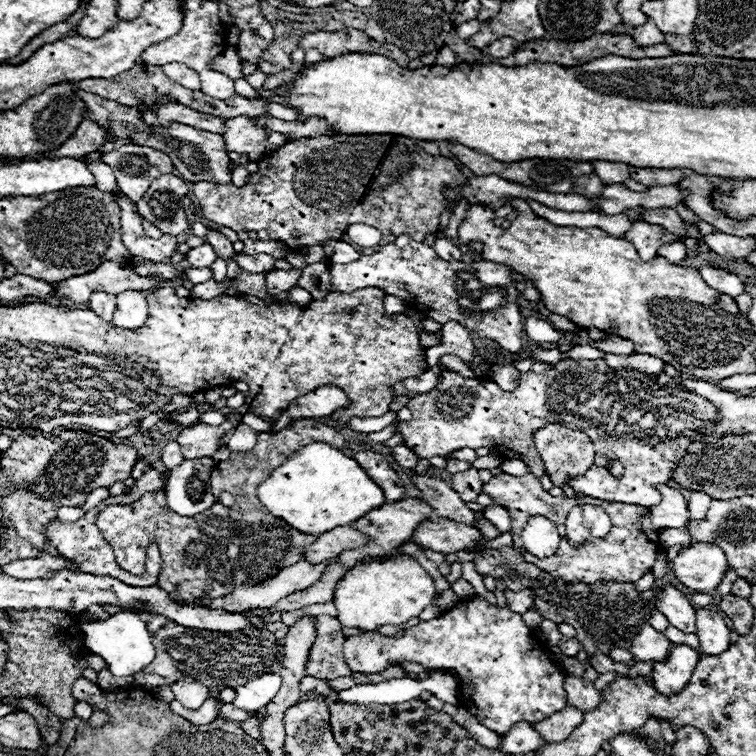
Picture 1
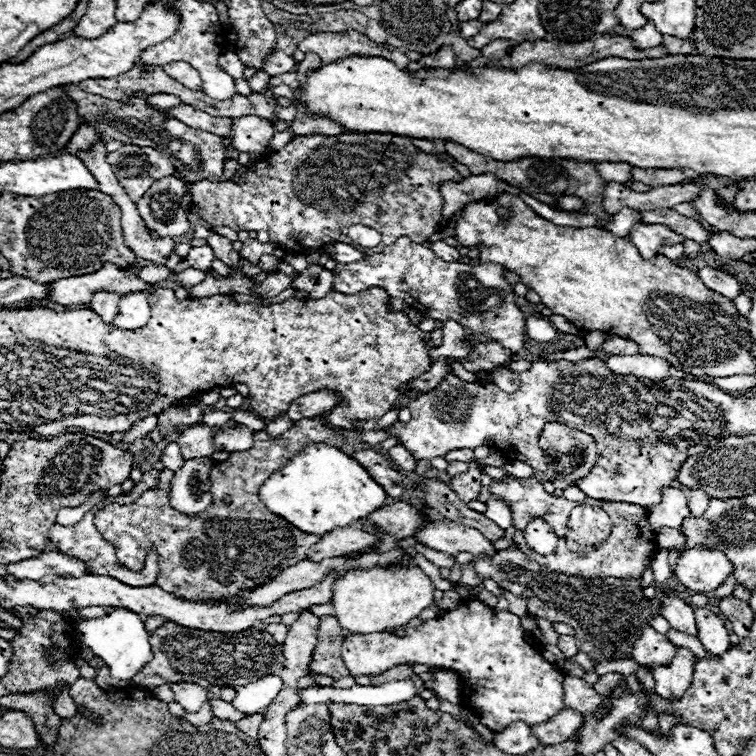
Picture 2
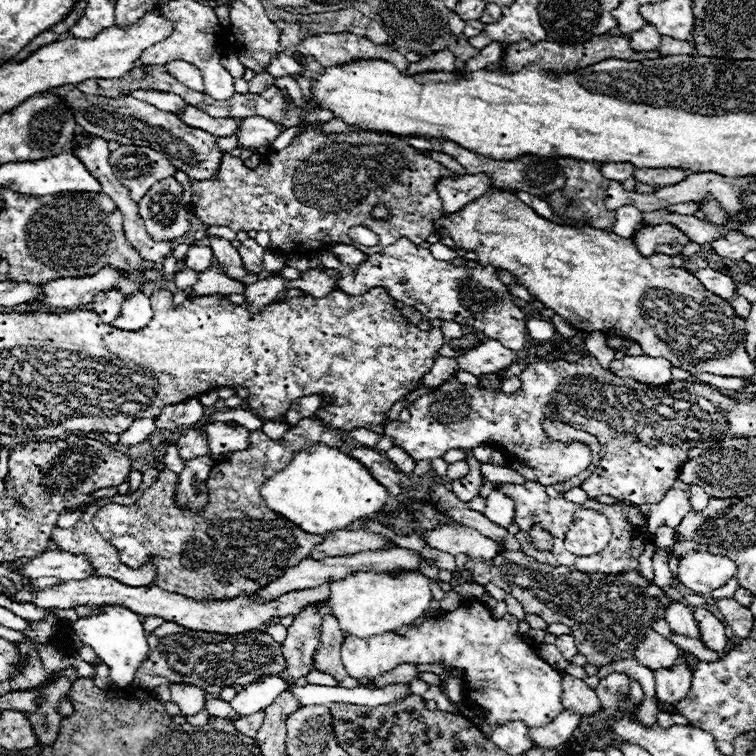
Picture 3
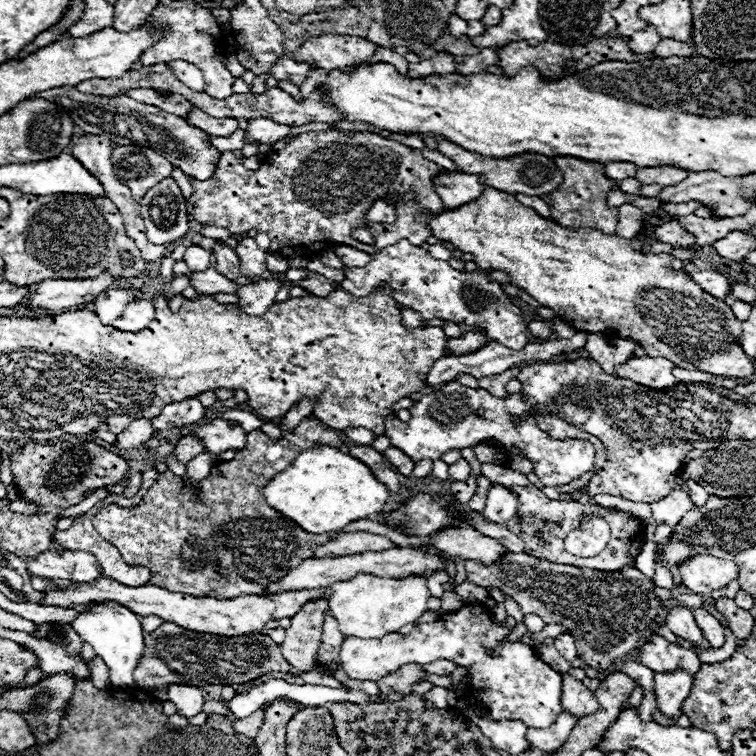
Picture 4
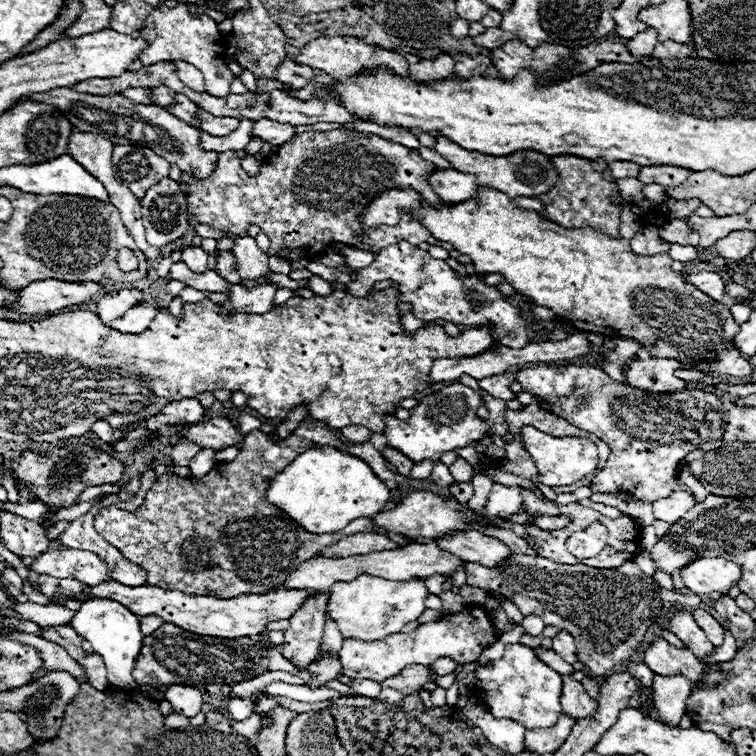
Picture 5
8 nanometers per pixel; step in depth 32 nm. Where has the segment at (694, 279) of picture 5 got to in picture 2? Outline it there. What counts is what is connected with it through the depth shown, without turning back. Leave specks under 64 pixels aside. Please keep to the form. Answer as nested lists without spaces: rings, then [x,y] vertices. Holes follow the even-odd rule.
[[[704,266],[704,268],[698,270],[698,276],[708,288],[712,288],[714,292],[718,292],[722,296],[728,296],[728,298],[734,300],[738,294],[742,294],[742,284],[734,276],[730,276],[726,272]]]

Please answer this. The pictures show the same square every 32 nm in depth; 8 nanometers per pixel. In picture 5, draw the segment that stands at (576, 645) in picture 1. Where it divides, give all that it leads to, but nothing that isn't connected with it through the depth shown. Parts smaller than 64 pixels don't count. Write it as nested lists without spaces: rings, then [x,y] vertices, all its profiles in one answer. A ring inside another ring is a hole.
[[[566,630],[552,638],[552,648],[554,648],[568,664],[574,664],[574,662],[578,660],[578,656],[576,656],[576,646],[574,646],[574,638],[572,638]]]

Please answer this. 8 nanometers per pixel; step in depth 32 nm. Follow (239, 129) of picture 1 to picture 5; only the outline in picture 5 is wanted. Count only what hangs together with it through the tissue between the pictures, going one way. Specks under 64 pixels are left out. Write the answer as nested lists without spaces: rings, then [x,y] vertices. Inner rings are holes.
[[[260,118],[260,120],[254,120],[252,124],[252,138],[260,138],[272,146],[278,146],[294,138],[294,126]]]

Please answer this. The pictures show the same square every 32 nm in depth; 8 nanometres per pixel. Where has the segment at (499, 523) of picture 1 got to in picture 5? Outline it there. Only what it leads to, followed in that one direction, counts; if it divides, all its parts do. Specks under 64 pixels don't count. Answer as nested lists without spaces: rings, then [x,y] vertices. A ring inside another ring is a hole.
[[[494,484],[484,508],[484,514],[490,518],[504,518],[512,516],[520,510],[520,490],[504,484]]]

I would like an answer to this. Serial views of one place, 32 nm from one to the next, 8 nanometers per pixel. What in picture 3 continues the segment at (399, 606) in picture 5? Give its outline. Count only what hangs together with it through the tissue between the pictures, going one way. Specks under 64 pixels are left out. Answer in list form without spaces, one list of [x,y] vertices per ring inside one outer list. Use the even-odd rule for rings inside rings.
[[[418,570],[400,574],[380,574],[380,572],[354,572],[344,580],[330,586],[332,614],[338,618],[342,632],[352,636],[374,636],[384,632],[394,632],[400,626],[410,624],[420,618],[430,606],[430,578]]]

